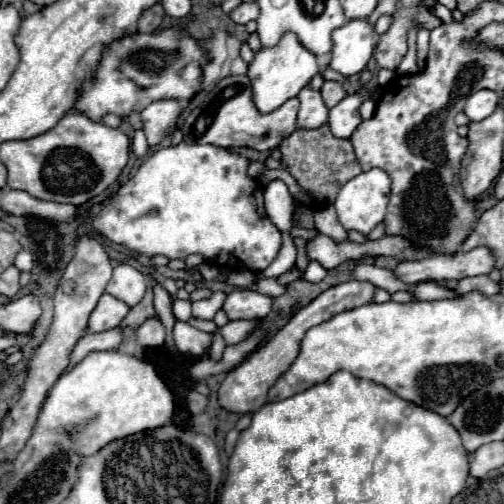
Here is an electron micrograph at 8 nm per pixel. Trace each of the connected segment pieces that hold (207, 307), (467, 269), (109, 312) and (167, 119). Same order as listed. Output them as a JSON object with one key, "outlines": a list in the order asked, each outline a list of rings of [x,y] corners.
{"outlines":[[[[214,292],[214,294],[212,294],[212,298],[192,302],[194,318],[200,318],[200,320],[212,320],[212,318],[214,318],[214,314],[222,308],[224,298],[226,298],[226,294],[224,294],[224,292]]],[[[478,246],[470,252],[458,250],[456,254],[434,254],[416,262],[400,262],[394,274],[406,284],[460,280],[466,276],[490,274],[494,270],[494,254],[486,246]]],[[[102,294],[96,308],[92,310],[90,314],[90,320],[88,320],[88,326],[94,330],[94,332],[104,332],[104,330],[110,330],[110,328],[116,328],[124,316],[128,314],[130,306],[124,304],[122,300],[110,296],[110,294]]],[[[156,100],[156,102],[150,102],[140,112],[142,130],[144,130],[150,146],[160,144],[162,138],[176,128],[180,112],[182,112],[182,108],[180,108],[178,100]]]]}

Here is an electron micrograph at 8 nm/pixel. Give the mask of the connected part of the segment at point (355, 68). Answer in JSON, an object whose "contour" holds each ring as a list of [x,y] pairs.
{"contour":[[[356,18],[336,28],[332,32],[332,40],[334,48],[330,68],[342,72],[344,76],[352,76],[368,64],[378,44],[378,34],[366,18]]]}

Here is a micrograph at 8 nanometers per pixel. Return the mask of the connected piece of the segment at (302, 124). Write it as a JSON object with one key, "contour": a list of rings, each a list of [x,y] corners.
{"contour":[[[306,86],[300,94],[300,112],[298,112],[298,128],[320,128],[328,122],[328,108],[318,90]]]}

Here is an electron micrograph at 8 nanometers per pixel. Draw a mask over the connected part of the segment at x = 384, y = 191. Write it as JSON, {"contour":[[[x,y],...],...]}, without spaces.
{"contour":[[[372,168],[372,170],[360,172],[356,178],[348,180],[342,186],[342,190],[334,202],[340,224],[346,230],[358,230],[360,234],[368,236],[368,232],[384,220],[386,206],[388,206],[388,194],[390,194],[390,176],[382,168]]]}

